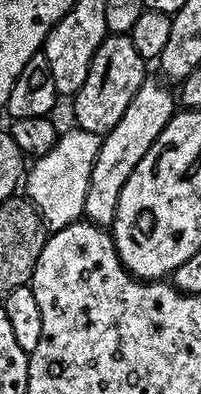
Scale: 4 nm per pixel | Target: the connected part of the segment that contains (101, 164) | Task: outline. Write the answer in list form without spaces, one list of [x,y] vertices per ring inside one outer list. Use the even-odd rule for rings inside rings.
[[[145,78],[144,84],[134,93],[134,101],[126,105],[126,113],[122,113],[122,121],[114,125],[108,134],[103,136],[98,149],[98,157],[90,173],[90,185],[86,189],[86,205],[84,215],[97,225],[111,225],[118,209],[118,197],[122,193],[122,185],[134,173],[134,165],[146,157],[146,149],[154,145],[158,133],[166,129],[178,110],[177,100],[163,87],[165,84],[159,78]]]

